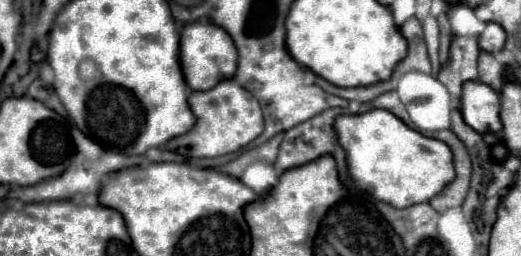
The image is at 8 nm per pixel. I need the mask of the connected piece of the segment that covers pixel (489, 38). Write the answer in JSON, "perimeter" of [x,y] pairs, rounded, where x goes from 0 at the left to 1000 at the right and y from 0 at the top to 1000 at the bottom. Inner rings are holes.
{"perimeter":[[[935,90],[931,121],[919,137],[919,184],[954,215],[969,184],[969,113],[958,90]]]}

